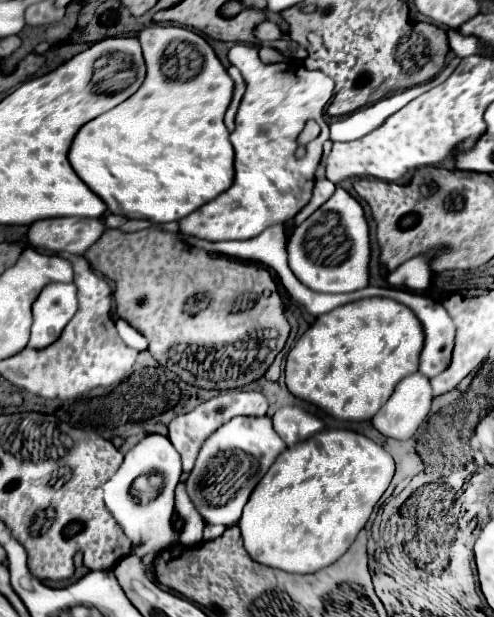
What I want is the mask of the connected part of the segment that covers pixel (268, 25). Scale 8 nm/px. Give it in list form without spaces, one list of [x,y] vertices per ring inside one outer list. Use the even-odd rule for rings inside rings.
[[[269,20],[261,22],[261,24],[253,30],[253,34],[255,34],[255,38],[257,38],[257,40],[261,40],[261,42],[271,42],[271,40],[287,38],[285,34],[281,34],[279,26],[277,26],[277,24],[273,24],[273,22],[269,22]]]

